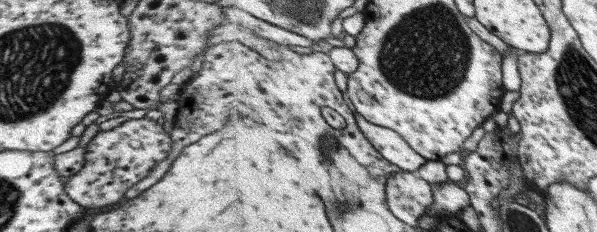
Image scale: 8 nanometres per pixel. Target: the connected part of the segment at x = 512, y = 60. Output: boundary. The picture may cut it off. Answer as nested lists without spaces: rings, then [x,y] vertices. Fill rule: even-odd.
[[[475,17],[471,21],[468,21],[468,23],[484,40],[487,40],[487,43],[496,47],[498,49],[497,51],[501,55],[504,55],[502,72],[506,89],[509,91],[520,91],[523,85],[519,61],[519,59],[522,59],[520,51],[505,43],[503,39],[495,35],[490,29],[487,29]]]

